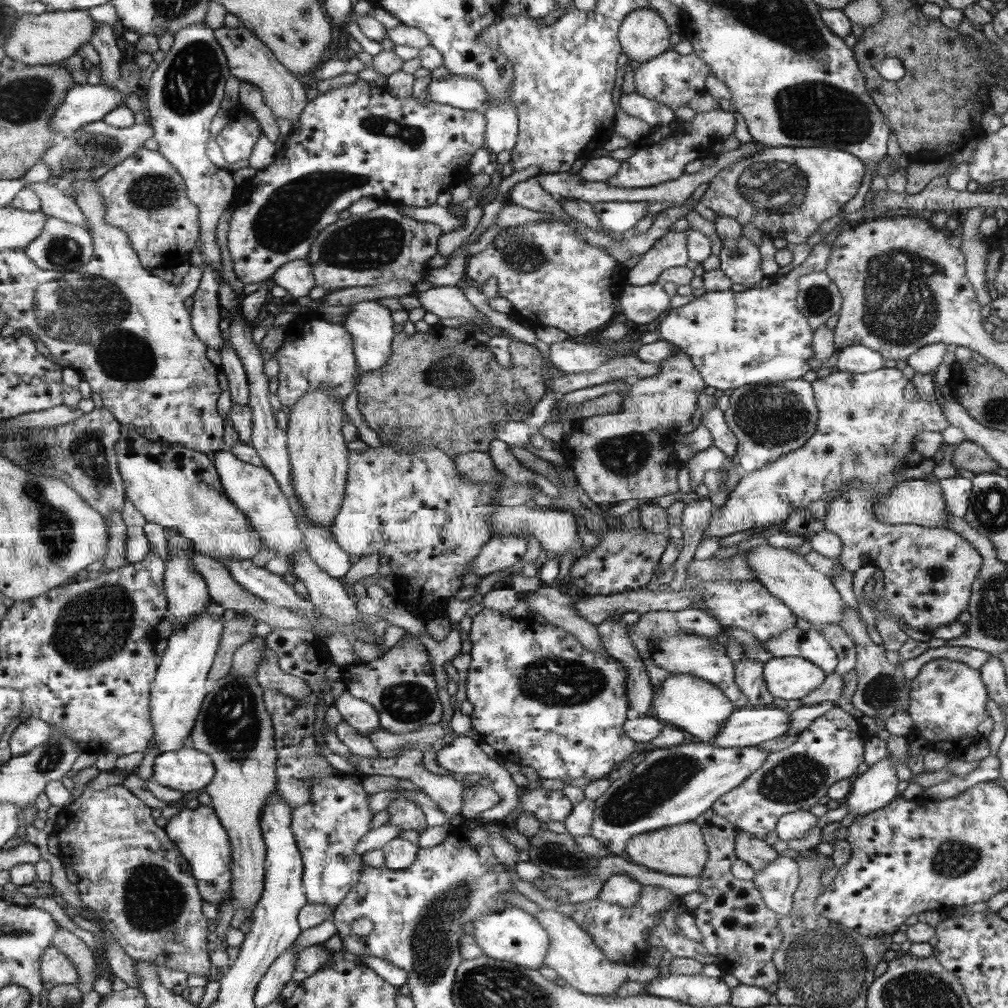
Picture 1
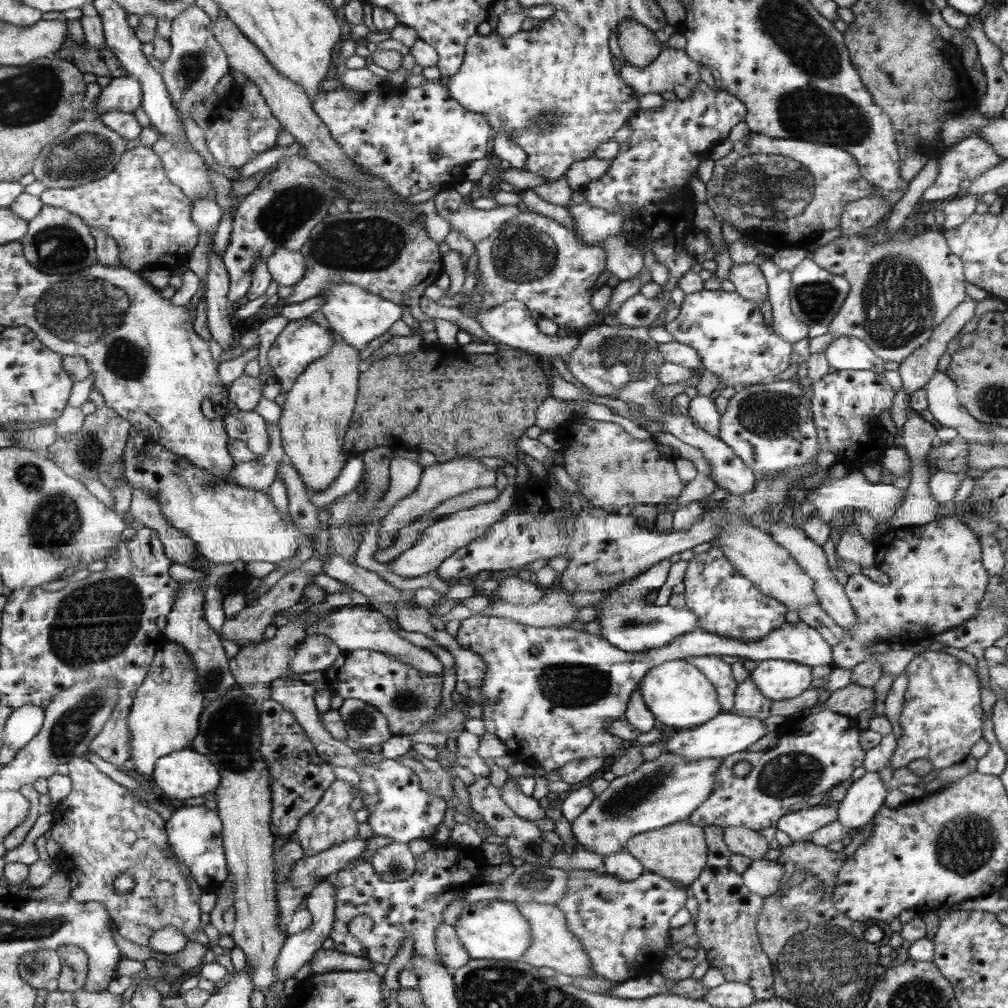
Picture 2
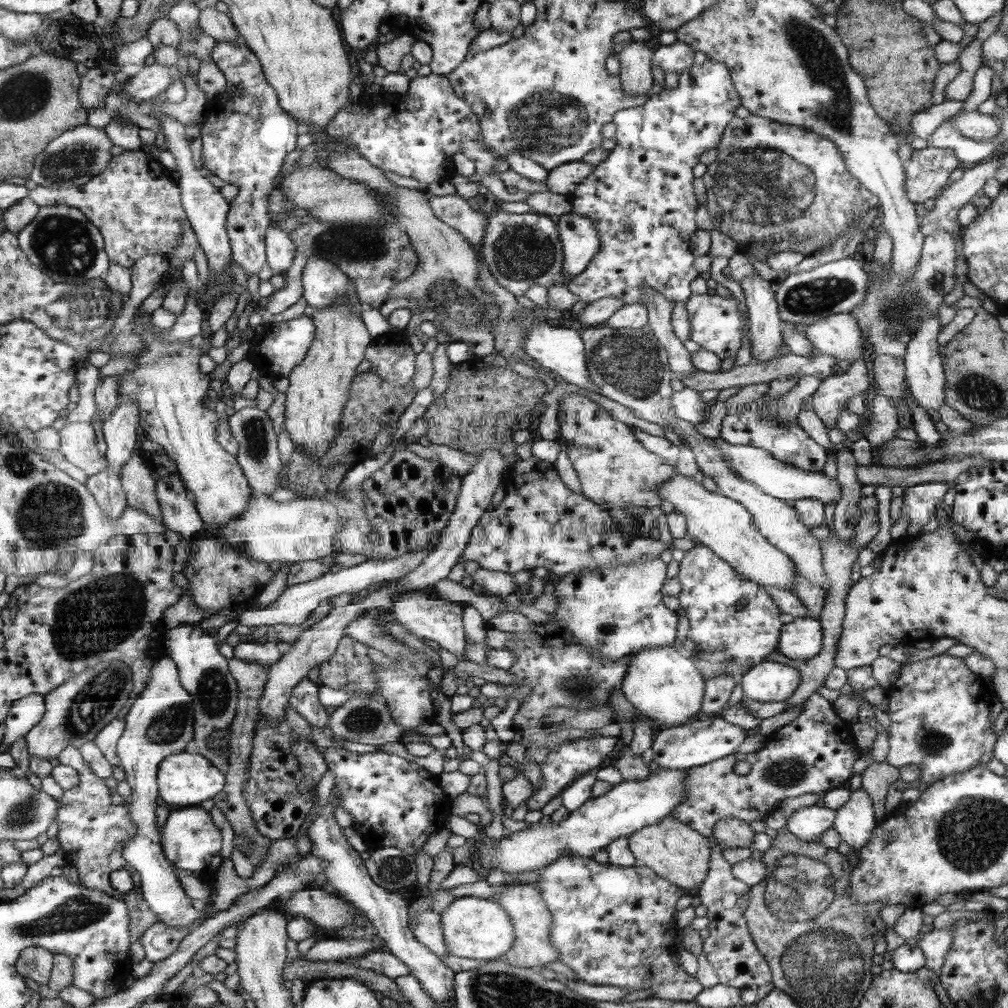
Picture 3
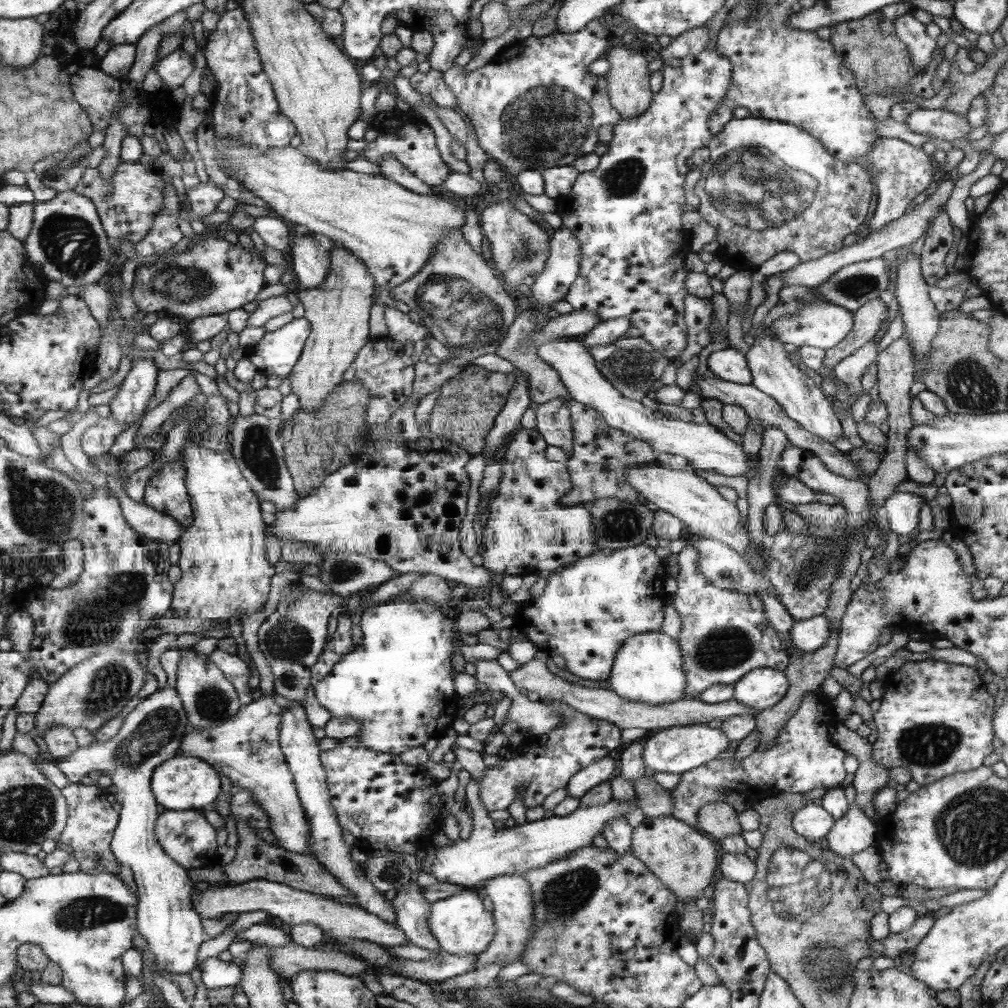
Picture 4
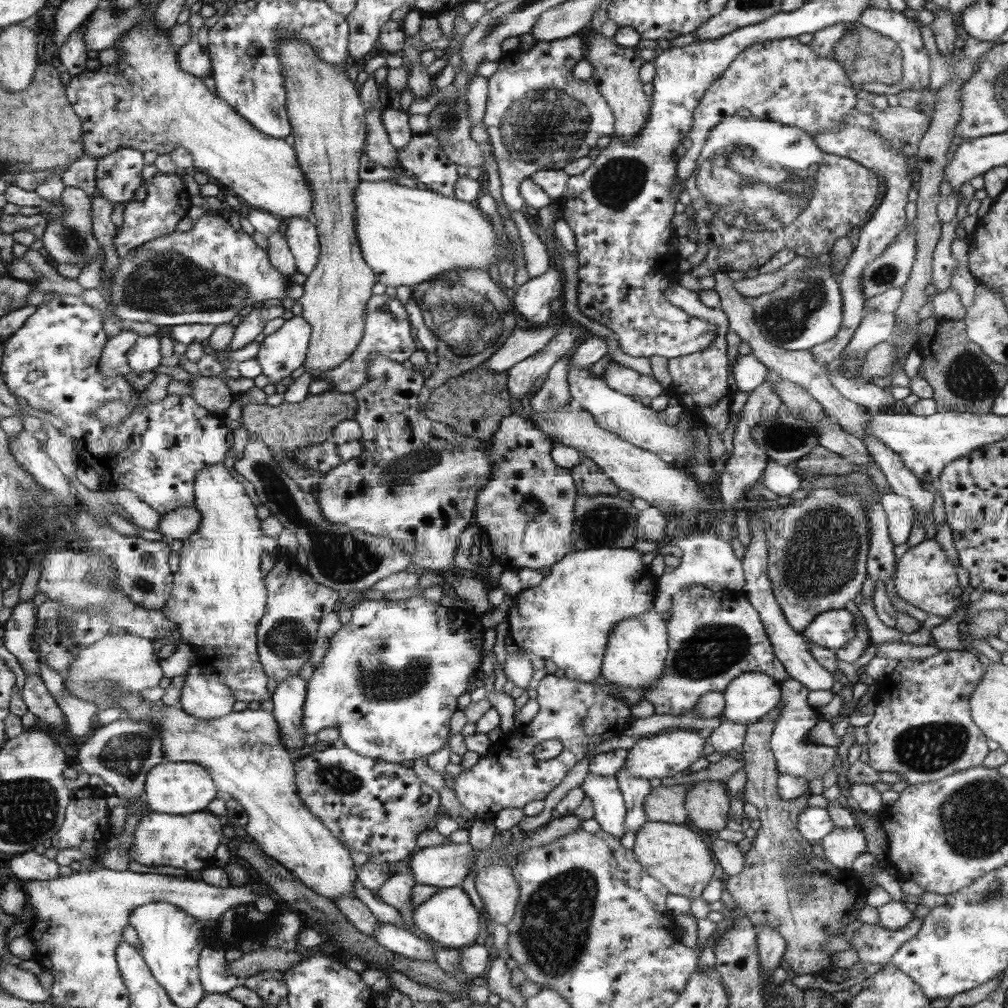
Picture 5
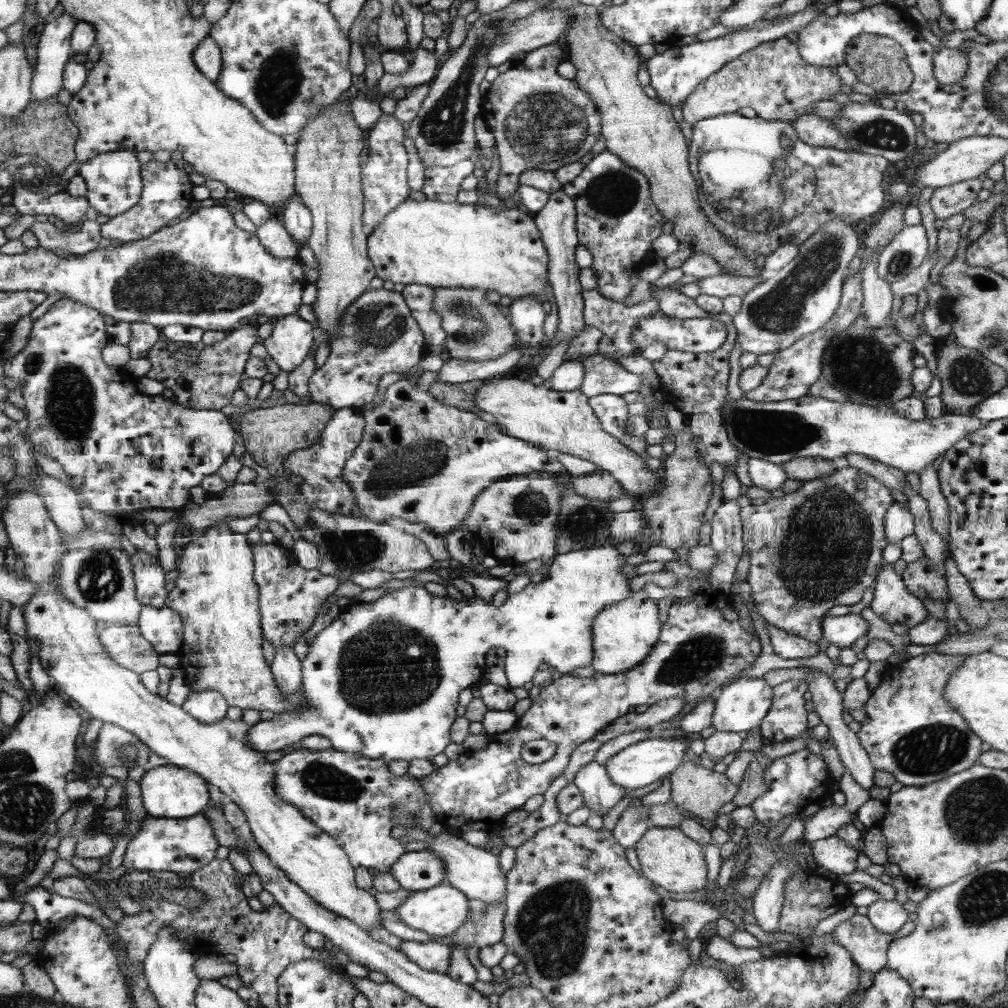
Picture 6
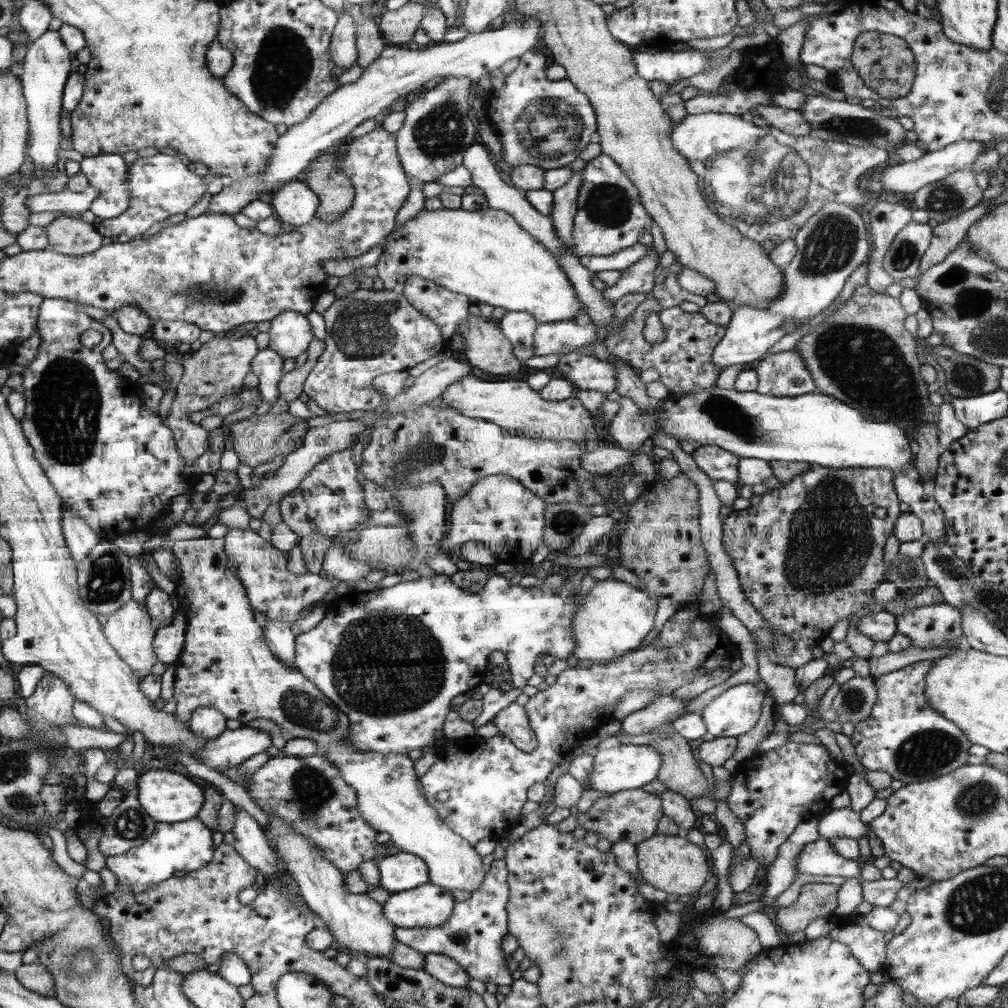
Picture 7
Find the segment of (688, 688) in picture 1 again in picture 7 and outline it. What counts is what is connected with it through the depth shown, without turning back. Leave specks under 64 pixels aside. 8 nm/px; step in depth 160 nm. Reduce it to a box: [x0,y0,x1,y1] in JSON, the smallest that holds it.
[573,580,657,664]

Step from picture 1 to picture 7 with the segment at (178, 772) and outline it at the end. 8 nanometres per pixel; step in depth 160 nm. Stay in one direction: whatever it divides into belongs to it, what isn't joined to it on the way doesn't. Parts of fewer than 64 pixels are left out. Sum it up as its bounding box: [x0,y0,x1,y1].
[136,768,205,823]

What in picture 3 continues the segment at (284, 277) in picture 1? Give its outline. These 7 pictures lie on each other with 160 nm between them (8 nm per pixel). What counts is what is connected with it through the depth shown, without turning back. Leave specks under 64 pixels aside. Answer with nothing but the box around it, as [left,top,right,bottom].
[265,223,296,274]

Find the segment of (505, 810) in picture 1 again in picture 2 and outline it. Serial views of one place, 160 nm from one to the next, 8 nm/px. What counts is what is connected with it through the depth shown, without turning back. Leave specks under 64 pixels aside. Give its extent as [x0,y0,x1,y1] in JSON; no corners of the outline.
[455,731,490,778]

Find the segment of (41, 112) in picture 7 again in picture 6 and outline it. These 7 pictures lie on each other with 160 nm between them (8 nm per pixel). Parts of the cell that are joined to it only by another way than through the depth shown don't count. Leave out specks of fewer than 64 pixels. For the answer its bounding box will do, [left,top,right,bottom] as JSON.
[33,11,79,100]

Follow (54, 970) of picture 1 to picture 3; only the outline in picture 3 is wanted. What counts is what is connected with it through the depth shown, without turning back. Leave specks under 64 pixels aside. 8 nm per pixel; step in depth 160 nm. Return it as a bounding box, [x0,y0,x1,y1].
[16,946,55,984]

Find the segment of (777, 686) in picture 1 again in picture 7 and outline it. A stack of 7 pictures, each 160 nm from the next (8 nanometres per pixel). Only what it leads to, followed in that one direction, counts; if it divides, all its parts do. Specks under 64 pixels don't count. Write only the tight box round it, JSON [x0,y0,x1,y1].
[701,683,765,737]

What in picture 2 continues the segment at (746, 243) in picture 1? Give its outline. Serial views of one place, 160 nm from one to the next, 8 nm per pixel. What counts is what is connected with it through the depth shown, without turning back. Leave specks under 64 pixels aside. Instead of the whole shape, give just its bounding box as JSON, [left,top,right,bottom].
[727,262,768,308]

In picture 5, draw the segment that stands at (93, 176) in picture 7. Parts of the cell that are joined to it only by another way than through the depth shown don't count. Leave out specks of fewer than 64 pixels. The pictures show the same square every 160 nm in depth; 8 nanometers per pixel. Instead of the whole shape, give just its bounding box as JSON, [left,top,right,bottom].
[95,148,146,204]

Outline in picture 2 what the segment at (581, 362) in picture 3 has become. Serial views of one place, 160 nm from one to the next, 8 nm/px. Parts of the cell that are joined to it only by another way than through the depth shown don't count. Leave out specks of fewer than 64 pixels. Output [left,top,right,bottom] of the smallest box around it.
[460,300,580,364]

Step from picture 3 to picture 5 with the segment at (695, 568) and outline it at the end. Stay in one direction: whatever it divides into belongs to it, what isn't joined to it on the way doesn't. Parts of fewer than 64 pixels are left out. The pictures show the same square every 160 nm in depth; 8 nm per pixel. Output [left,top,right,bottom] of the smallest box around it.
[643,584,789,715]

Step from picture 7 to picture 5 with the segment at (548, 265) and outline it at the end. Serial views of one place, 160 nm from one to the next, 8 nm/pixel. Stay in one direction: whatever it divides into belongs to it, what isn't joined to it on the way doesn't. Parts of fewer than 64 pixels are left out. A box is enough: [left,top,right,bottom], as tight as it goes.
[353,181,503,286]

